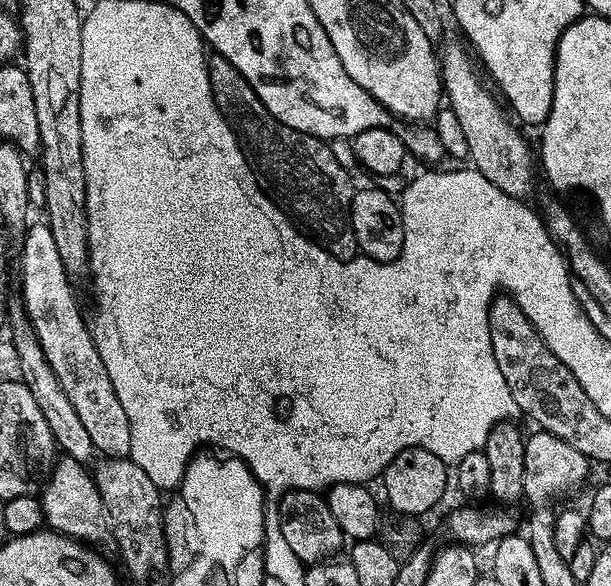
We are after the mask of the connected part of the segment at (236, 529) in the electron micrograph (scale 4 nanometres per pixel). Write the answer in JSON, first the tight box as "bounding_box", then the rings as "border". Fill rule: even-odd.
{"bounding_box":[165,454,266,569],"border":[[[197,454],[188,462],[187,470],[178,487],[180,501],[167,504],[165,509],[169,513],[188,513],[188,509],[192,509],[192,517],[196,517],[196,521],[188,521],[188,537],[192,537],[192,549],[204,549],[204,553],[212,553],[212,549],[216,549],[216,553],[220,553],[220,557],[224,557],[224,561],[216,561],[216,563],[224,563],[224,565],[228,565],[226,569],[232,569],[234,562],[242,559],[240,558],[242,553],[253,554],[263,546],[266,539],[266,534],[264,534],[266,495],[263,486],[241,459],[221,457],[222,459],[219,460],[214,457],[215,454],[209,454]]]}

